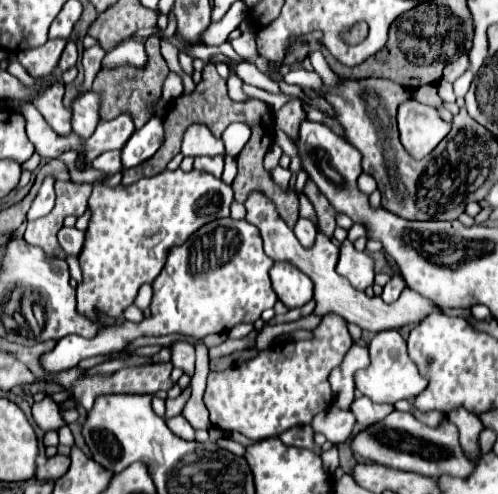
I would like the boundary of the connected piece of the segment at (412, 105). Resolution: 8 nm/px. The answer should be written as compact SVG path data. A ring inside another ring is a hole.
M414 98L398 108L398 128L402 146L416 160L428 156L448 134L448 124L438 116L438 112Z

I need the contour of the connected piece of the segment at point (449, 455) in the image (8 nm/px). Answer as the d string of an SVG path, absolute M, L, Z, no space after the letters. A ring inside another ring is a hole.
M392 412L388 418L376 422L376 426L366 428L352 436L350 450L354 454L360 454L366 460L384 464L394 470L404 472L416 472L422 476L440 476L440 474L452 474L452 476L468 476L474 468L474 462L470 462L460 444L458 444L458 430L448 418L442 422L440 428L432 430L426 424L418 422L410 412Z

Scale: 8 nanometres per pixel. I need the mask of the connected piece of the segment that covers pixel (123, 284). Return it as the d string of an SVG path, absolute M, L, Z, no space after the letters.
M104 152L100 154L92 166L98 172L104 172L94 184L92 194L88 198L88 210L90 210L90 222L84 232L84 246L78 254L80 270L82 270L82 282L76 286L76 310L80 314L88 316L92 322L100 324L100 314L106 314L108 318L122 318L122 312L134 302L136 292L142 284L154 282L160 270L166 264L168 252L180 244L186 242L200 226L206 222L212 222L216 218L230 216L230 204L234 200L232 188L224 184L222 180L214 178L212 174L198 172L198 170L164 170L162 174L156 174L152 178L142 178L130 186L108 186L106 180L121 171L120 153Z

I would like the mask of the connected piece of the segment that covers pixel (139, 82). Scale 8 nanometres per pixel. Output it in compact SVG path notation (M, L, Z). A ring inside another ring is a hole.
M150 37L145 43L146 52L148 52L148 64L144 68L118 68L114 72L108 74L108 70L100 70L92 90L96 90L100 94L100 118L102 120L112 120L120 114L130 114L134 120L136 128L142 128L152 116L148 114L148 102L152 102L152 98L160 98L162 92L162 82L168 76L168 66L166 60L160 54L160 42L157 37Z

